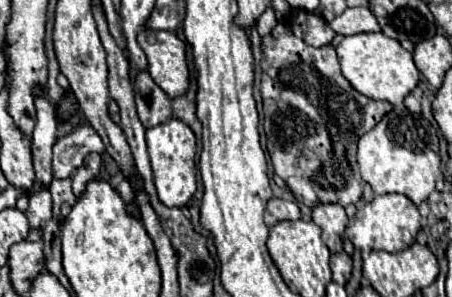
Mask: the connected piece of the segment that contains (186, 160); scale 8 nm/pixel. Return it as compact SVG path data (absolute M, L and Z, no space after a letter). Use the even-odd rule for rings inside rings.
M171 118L169 122L149 128L145 138L147 138L149 158L153 166L153 180L159 200L169 208L183 208L197 190L197 168L195 168L197 144L193 130L185 122Z

